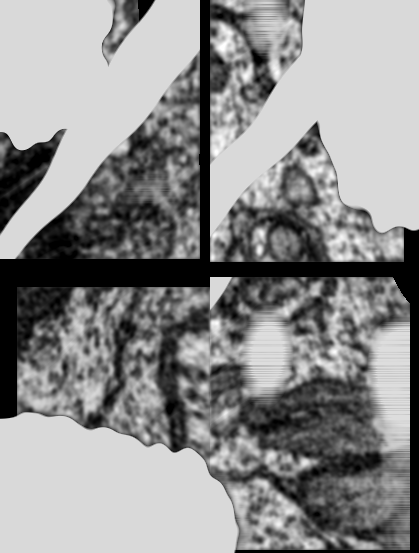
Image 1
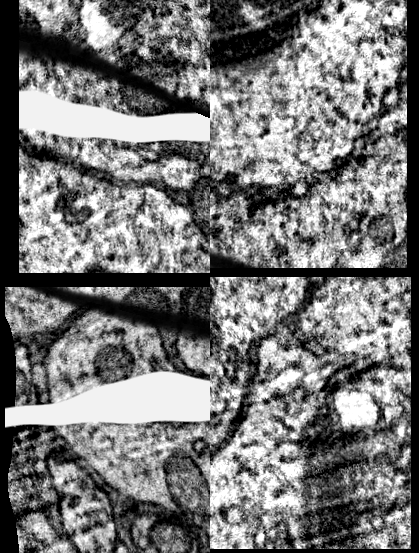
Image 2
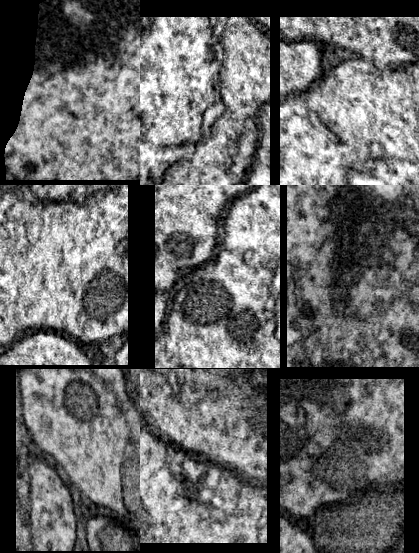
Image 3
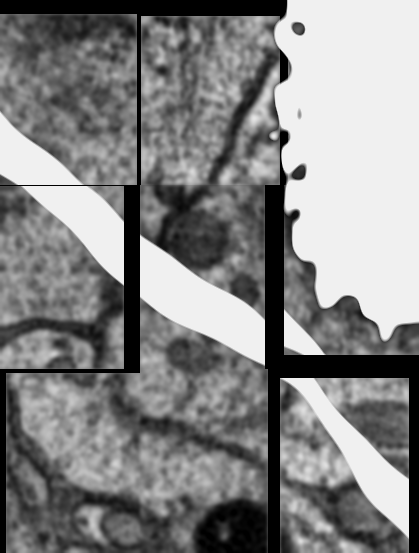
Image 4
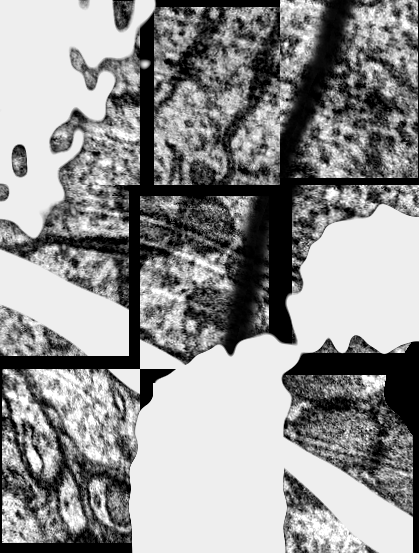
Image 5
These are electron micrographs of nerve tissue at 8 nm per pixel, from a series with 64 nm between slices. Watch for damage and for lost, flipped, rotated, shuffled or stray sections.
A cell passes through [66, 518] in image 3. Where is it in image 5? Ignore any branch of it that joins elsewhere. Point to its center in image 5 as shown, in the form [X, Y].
[26, 411]

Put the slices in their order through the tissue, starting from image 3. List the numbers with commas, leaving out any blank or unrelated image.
3, 2, 1, 5, 4

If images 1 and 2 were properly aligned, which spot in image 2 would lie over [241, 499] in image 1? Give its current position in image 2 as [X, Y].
[137, 211]

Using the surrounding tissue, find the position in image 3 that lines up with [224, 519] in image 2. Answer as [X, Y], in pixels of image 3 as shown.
[242, 259]

